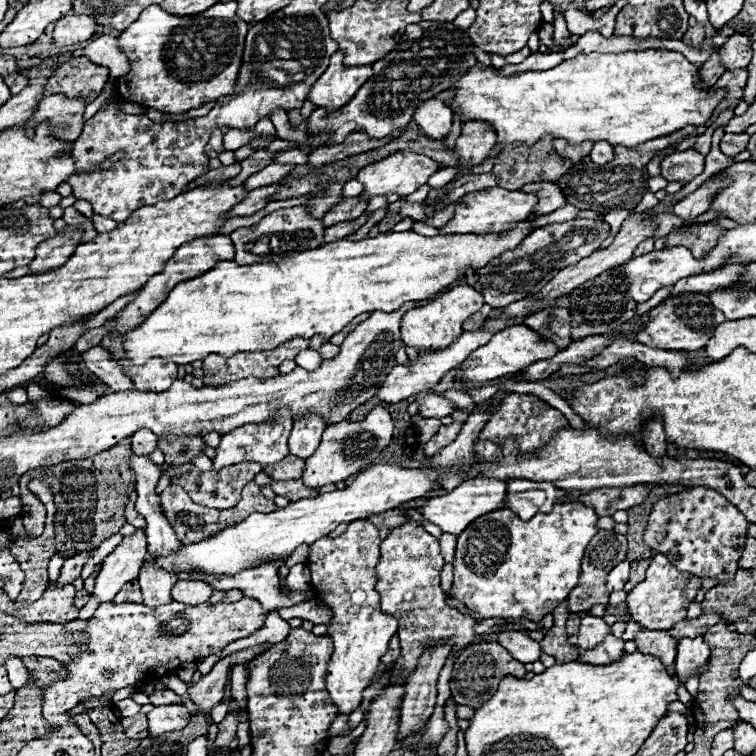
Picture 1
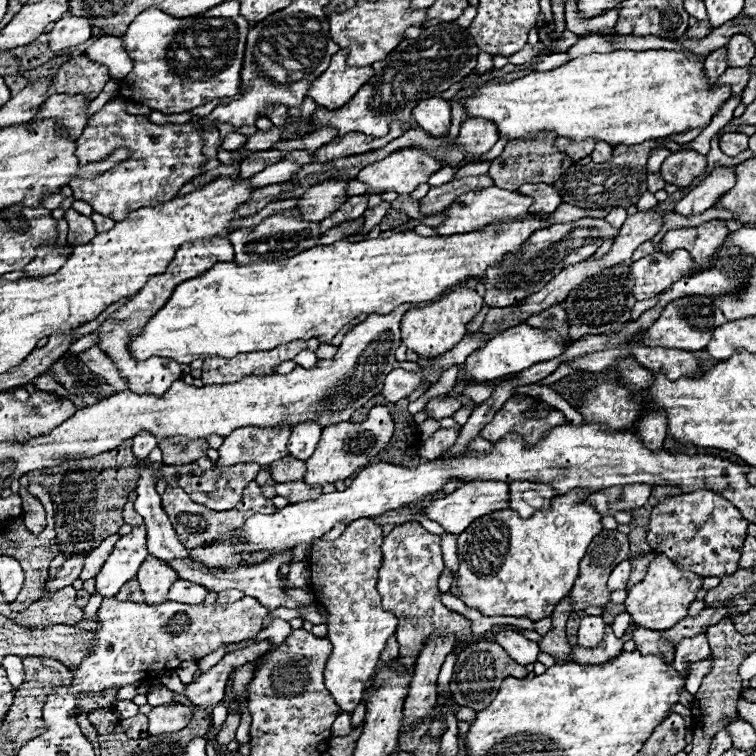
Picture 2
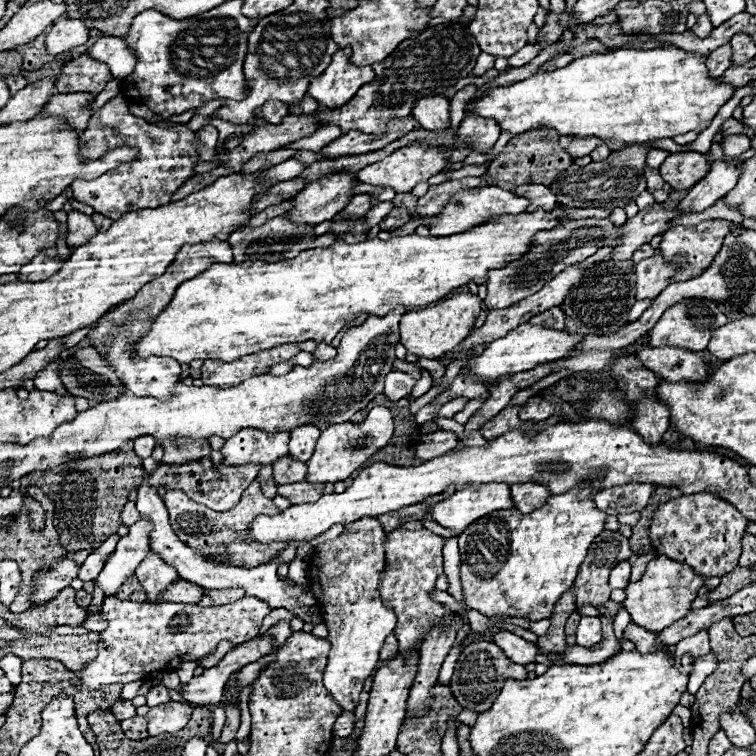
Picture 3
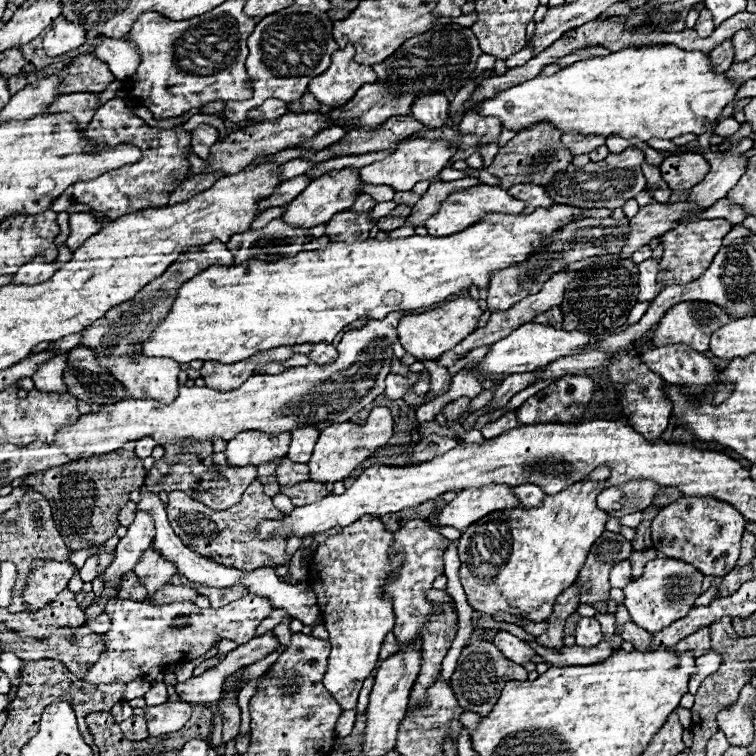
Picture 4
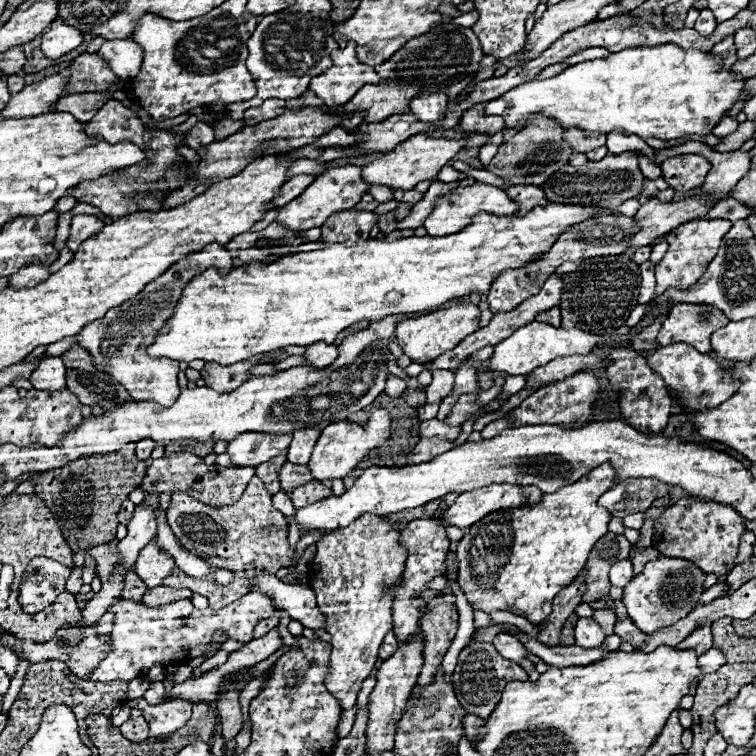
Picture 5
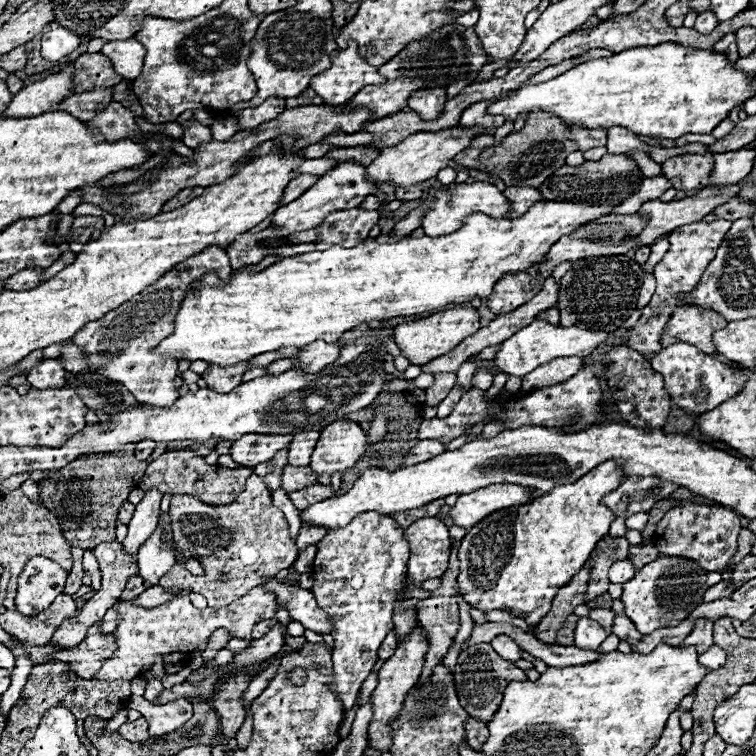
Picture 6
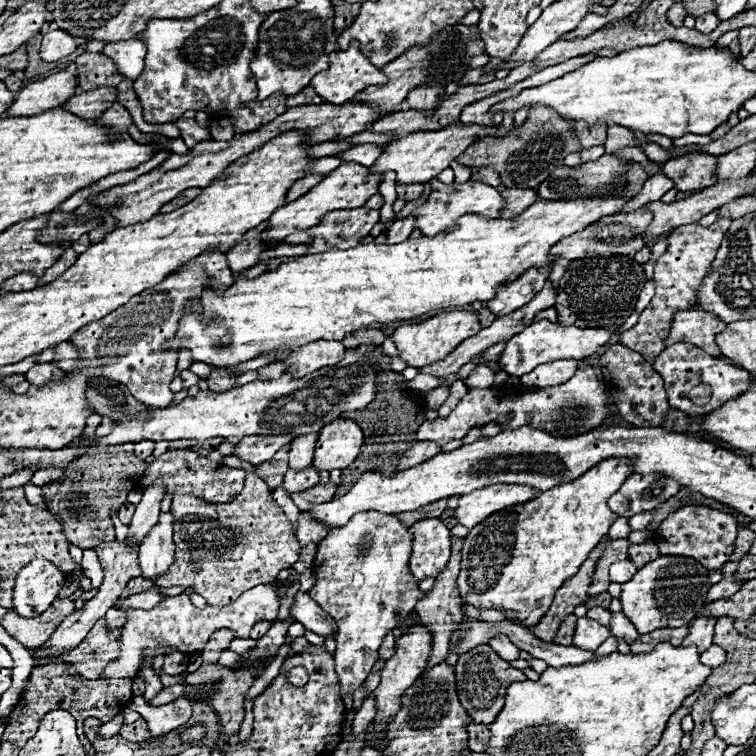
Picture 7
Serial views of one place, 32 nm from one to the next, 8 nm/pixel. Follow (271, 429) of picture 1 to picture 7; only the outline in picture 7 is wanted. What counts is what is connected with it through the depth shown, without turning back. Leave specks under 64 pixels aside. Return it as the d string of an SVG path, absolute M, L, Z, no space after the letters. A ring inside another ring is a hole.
M244 436L234 450L234 456L252 464L262 464L272 460L272 456L292 442L292 436Z

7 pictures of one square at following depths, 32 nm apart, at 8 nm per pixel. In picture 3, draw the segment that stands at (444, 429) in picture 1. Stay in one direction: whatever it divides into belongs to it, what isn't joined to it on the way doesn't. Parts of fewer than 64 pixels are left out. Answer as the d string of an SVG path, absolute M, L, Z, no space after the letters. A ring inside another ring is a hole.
M432 432L416 446L416 460L432 460L450 452L450 448L458 446L458 438L454 432Z

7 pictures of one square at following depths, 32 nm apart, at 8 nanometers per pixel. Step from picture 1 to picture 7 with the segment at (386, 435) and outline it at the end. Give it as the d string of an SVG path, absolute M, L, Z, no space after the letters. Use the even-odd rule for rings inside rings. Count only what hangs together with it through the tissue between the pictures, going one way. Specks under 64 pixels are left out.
M338 418L318 432L318 442L314 450L314 468L342 470L358 458L362 444L364 434L360 426L352 420Z

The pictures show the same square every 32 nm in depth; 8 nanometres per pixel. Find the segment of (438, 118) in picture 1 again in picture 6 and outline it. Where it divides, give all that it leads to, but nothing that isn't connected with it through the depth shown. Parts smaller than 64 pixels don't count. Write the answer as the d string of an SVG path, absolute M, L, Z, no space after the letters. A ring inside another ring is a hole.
M420 88L418 92L414 92L414 96L410 96L408 108L418 112L424 120L434 120L442 110L444 102L446 102L446 92L442 88L426 88L426 90Z

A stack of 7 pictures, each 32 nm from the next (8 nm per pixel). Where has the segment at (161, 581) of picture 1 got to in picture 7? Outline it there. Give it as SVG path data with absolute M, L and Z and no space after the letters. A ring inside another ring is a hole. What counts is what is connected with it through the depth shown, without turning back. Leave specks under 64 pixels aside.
M162 512L158 524L148 532L146 540L140 544L140 568L144 578L154 580L158 574L170 568L174 562L174 542L172 542L172 526L174 518L172 512Z

